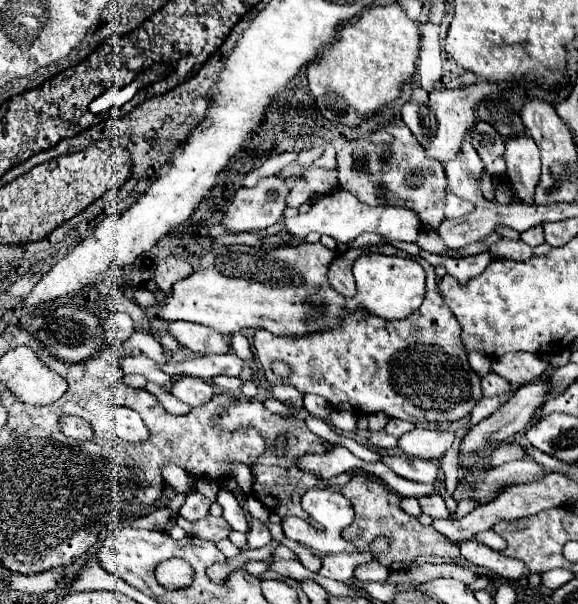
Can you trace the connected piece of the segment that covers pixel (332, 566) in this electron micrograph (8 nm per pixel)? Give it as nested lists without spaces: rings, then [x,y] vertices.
[[[379,537],[372,543],[372,549],[363,554],[335,554],[335,556],[325,556],[323,558],[323,566],[317,574],[325,576],[325,578],[333,578],[333,580],[341,580],[341,582],[351,582],[353,580],[353,570],[363,564],[373,560],[377,553],[388,553],[389,550],[383,550],[387,545],[384,537]]]

